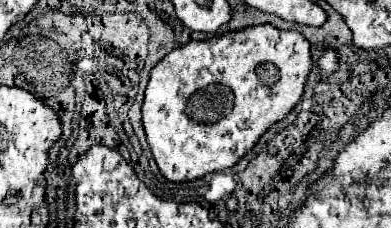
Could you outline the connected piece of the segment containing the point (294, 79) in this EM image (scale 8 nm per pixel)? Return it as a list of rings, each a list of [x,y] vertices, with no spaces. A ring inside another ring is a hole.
[[[261,24],[239,32],[227,32],[213,40],[195,40],[171,50],[151,70],[143,102],[143,128],[161,174],[171,182],[185,182],[235,166],[255,148],[259,138],[273,124],[283,120],[301,100],[307,76],[313,68],[309,48],[311,44],[303,34]]]

